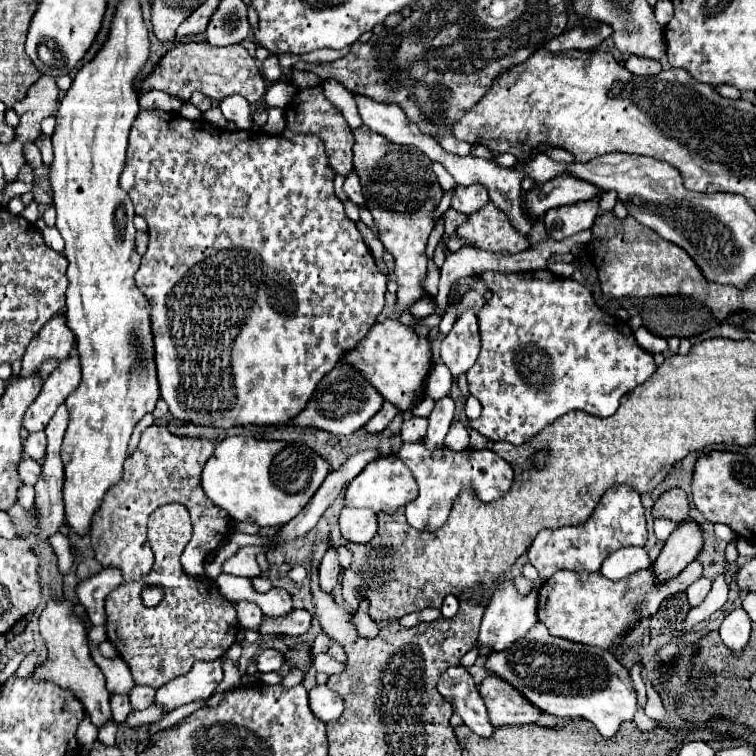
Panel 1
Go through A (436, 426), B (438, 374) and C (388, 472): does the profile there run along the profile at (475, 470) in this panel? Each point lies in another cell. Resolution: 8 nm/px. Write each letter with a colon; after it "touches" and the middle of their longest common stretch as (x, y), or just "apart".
A: touches (430, 450)
B: apart
C: touches (413, 478)

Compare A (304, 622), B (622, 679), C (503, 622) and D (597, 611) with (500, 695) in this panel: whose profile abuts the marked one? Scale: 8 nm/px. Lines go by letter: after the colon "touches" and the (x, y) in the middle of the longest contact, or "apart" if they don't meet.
A: apart
B: touches (517, 690)
C: apart
D: apart

